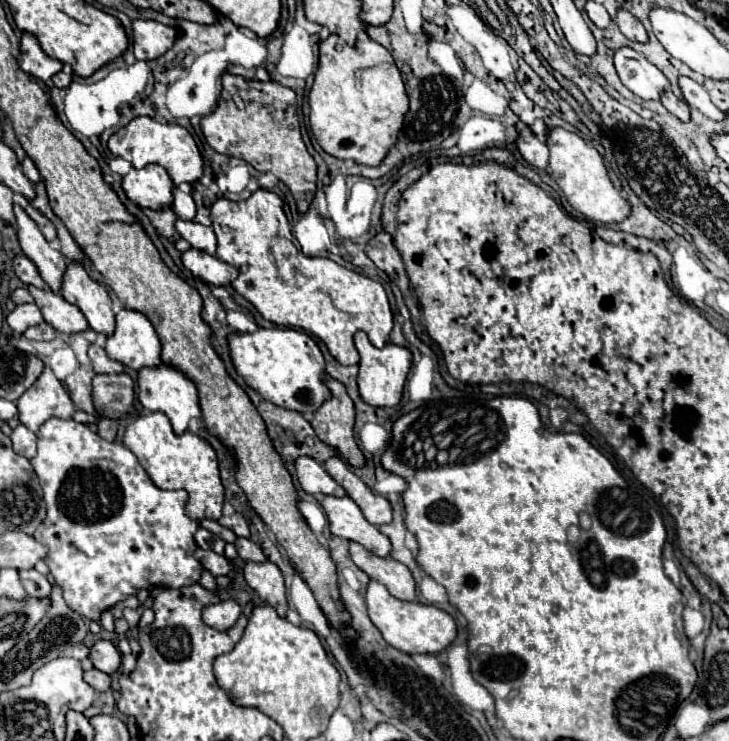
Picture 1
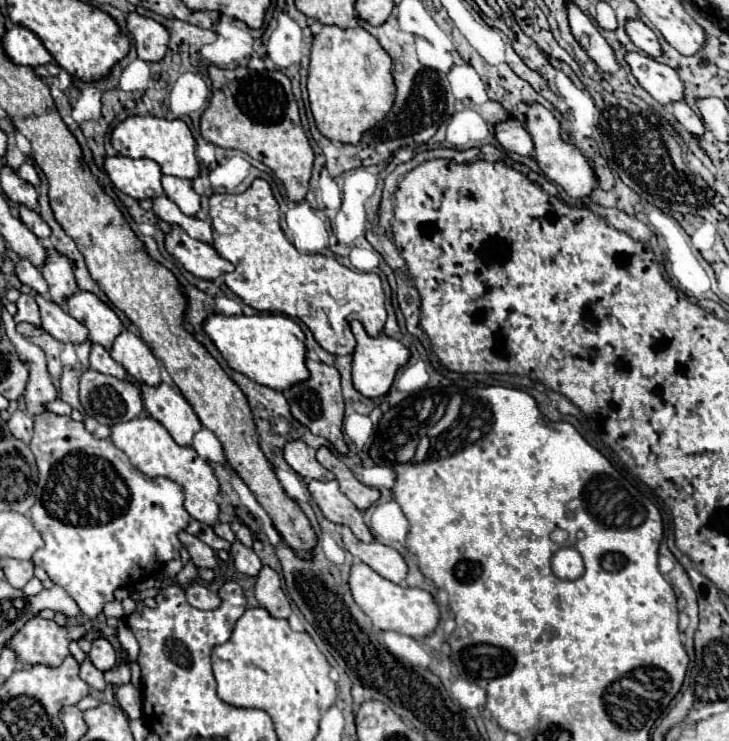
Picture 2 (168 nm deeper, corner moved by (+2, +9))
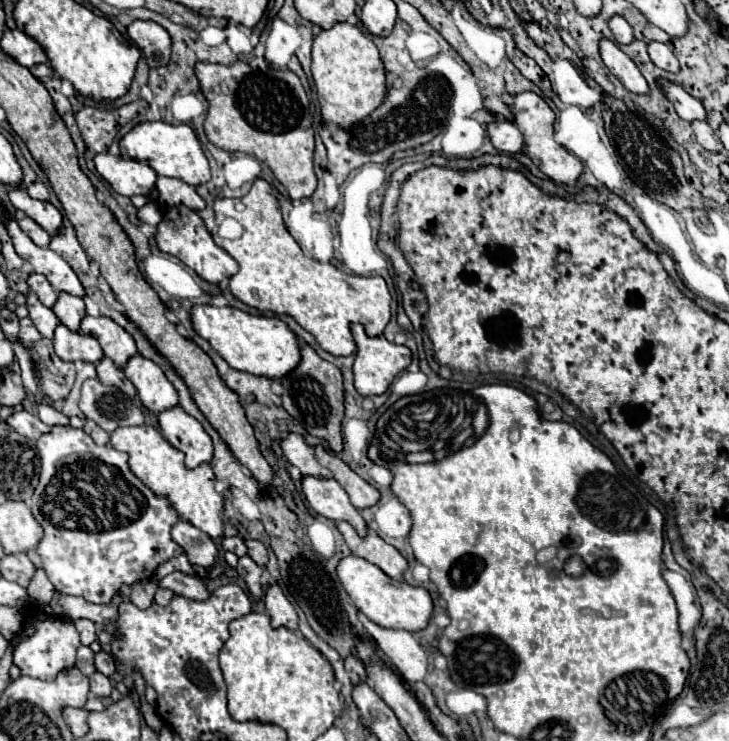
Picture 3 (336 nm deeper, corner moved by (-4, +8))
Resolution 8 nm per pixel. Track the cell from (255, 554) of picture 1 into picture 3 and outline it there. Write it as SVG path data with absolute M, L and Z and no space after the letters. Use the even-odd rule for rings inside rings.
M242 556L238 560L238 566L236 566L236 572L240 574L240 578L244 578L246 586L248 586L248 592L254 596L254 598L260 598L262 596L262 586L260 586L260 574L262 574L262 566L258 566L250 556Z

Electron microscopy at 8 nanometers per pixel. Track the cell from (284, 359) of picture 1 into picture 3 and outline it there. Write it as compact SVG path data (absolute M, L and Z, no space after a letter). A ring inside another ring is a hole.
M210 304L192 306L190 316L194 330L236 370L266 378L282 378L282 374L298 366L298 340L280 318L254 316L232 306L216 308Z

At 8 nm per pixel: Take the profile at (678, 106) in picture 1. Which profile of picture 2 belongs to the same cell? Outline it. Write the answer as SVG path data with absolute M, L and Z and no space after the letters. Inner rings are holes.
M674 101L674 103L670 105L670 111L672 111L672 115L674 115L690 133L694 133L694 135L702 135L702 133L704 133L704 123L702 123L702 119L698 119L698 117L694 115L694 111L686 105L686 101Z

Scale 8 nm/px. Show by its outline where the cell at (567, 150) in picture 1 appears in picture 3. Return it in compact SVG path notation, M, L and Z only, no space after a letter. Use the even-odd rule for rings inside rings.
M520 92L520 94L514 96L514 102L510 104L510 110L512 110L512 116L514 116L514 124L518 126L518 130L524 136L524 154L550 180L574 186L578 176L582 174L582 162L578 158L574 158L574 154L570 154L566 148L556 144L556 140L554 140L554 118L556 116L554 116L552 108L544 102L544 98L534 94L534 92Z

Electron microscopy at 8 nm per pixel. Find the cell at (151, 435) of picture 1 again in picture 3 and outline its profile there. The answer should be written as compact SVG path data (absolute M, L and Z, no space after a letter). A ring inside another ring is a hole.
M136 426L136 428L118 428L110 434L112 448L120 452L128 452L130 470L156 494L170 500L170 506L178 512L178 516L198 530L210 534L210 538L223 536L224 498L214 490L216 476L208 464L202 464L194 470L184 466L184 458L180 450L174 450L164 436L152 426Z

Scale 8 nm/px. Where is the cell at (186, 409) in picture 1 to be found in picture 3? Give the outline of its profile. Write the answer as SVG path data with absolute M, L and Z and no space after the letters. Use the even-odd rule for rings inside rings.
M180 406L158 414L162 436L186 456L186 468L198 468L200 464L210 464L214 450L212 440L202 428L202 424L186 414Z

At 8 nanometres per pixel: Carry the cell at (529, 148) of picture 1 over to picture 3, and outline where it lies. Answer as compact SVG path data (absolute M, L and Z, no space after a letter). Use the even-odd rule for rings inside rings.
M490 122L486 126L486 132L488 132L488 138L490 138L492 146L498 152L516 154L524 146L522 132L514 126L514 122Z

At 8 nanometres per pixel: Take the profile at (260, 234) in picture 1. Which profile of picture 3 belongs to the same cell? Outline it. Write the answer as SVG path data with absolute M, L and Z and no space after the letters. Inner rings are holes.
M254 180L250 192L244 198L222 198L214 202L216 212L216 224L220 224L224 218L234 218L242 224L244 232L238 240L224 240L214 234L214 242L222 246L238 264L240 270L230 278L230 292L244 304L258 308L262 312L274 312L274 314L288 314L292 316L306 332L310 332L316 342L322 346L322 350L334 354L334 356L350 356L356 350L350 324L360 322L368 336L382 336L388 320L390 320L390 292L382 276L356 276L346 274L338 270L336 266L322 264L310 256L304 256L298 242L290 236L290 232L284 226L278 200L272 196L272 188L266 180Z

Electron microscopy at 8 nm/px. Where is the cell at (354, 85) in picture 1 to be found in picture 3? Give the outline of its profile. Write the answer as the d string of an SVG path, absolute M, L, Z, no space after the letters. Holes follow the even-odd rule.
M348 22L334 24L330 30L322 30L318 36L314 36L312 44L312 76L316 82L318 102L322 110L322 118L326 122L334 122L338 126L350 128L354 122L366 118L372 110L378 108L378 102L382 102L382 94L386 94L386 72L378 54L378 48L374 42L360 32L358 26L352 26Z

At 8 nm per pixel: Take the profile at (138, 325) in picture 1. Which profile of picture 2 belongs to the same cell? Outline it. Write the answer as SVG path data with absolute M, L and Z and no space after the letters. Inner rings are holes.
M122 331L112 349L110 355L114 361L120 361L120 365L138 381L148 385L158 385L160 379L160 361L152 353L150 345L132 331Z

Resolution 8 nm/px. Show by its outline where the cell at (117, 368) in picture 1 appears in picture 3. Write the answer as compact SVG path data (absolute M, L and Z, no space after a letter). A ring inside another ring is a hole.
M102 358L102 362L98 362L96 366L96 372L98 372L98 380L106 386L114 386L118 390L122 390L128 398L136 398L136 388L134 384L124 376L122 370L118 370L114 366L114 362L110 362L110 358Z

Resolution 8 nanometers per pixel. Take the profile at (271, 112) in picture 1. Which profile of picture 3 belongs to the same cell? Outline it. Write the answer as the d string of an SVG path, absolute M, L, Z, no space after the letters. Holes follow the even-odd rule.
M238 60L232 66L196 64L200 90L208 100L204 130L208 140L228 152L246 152L268 164L276 180L292 200L308 198L316 190L314 176L314 130L308 112L308 96L292 70L256 72Z

